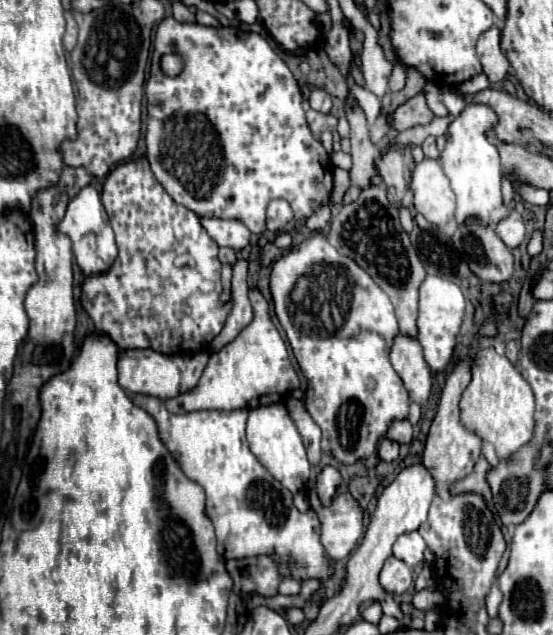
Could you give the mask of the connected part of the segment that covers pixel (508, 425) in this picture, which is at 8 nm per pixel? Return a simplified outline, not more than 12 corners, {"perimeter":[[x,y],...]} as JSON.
{"perimeter":[[477,350],[461,420],[509,460],[535,436],[527,380]]}

